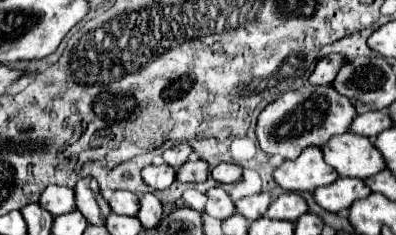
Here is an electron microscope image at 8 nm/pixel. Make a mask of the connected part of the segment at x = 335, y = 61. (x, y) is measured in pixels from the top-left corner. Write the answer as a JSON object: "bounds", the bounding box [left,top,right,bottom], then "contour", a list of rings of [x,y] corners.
{"bounds":[309,53,347,85],"contour":[[[331,53],[331,55],[323,57],[323,59],[317,63],[315,71],[311,73],[309,83],[313,83],[313,85],[331,85],[331,83],[335,81],[339,69],[341,69],[345,63],[347,63],[347,59],[345,59],[343,55],[339,55],[339,53]]]}

